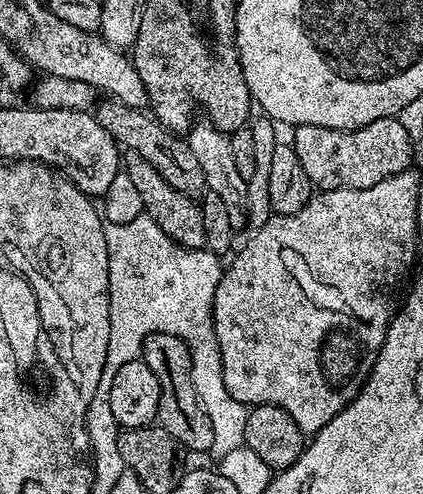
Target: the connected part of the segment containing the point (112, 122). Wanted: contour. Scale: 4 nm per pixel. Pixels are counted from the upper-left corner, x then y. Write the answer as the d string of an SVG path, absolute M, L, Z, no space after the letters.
M116 100L105 101L107 102L102 101L96 107L95 117L97 123L117 141L118 147L143 156L143 160L147 160L159 172L159 176L163 176L163 180L167 180L167 184L175 188L175 192L183 192L183 196L194 200L200 199L207 189L203 164L199 164L195 152L191 152L188 141L180 133L166 128L152 113L133 110Z

